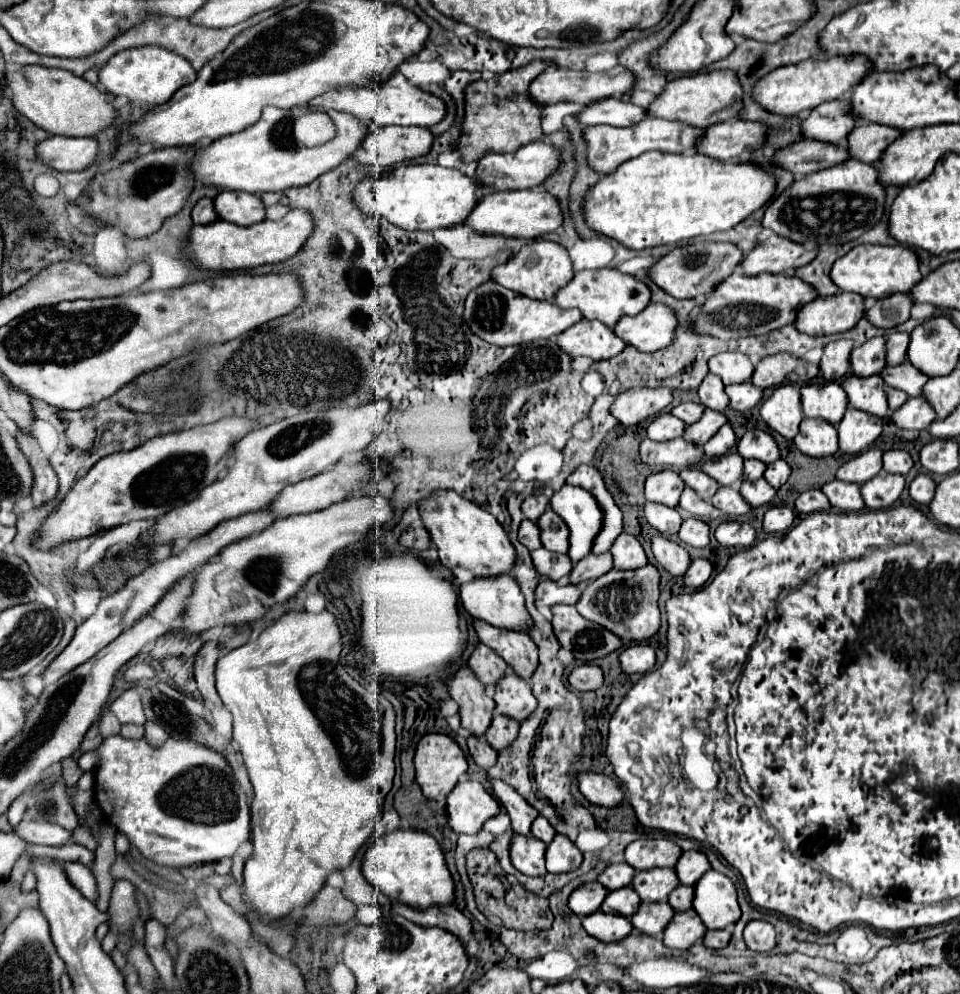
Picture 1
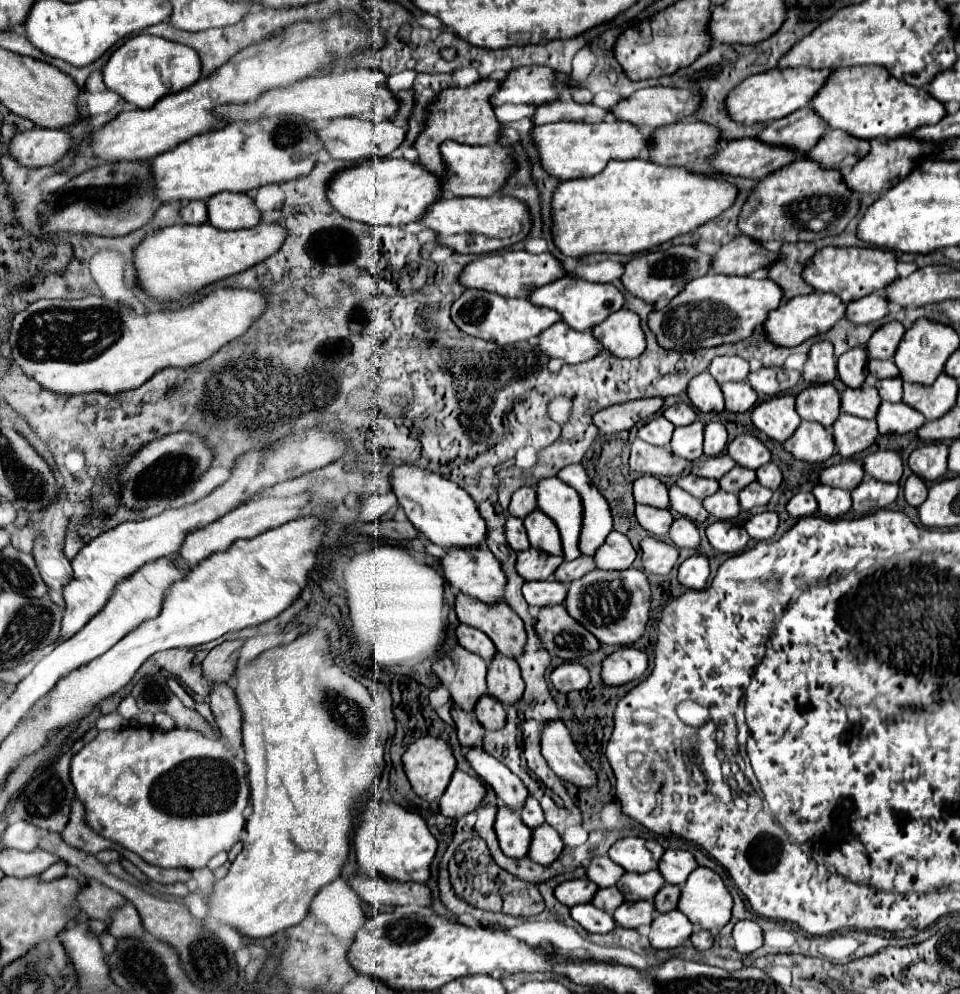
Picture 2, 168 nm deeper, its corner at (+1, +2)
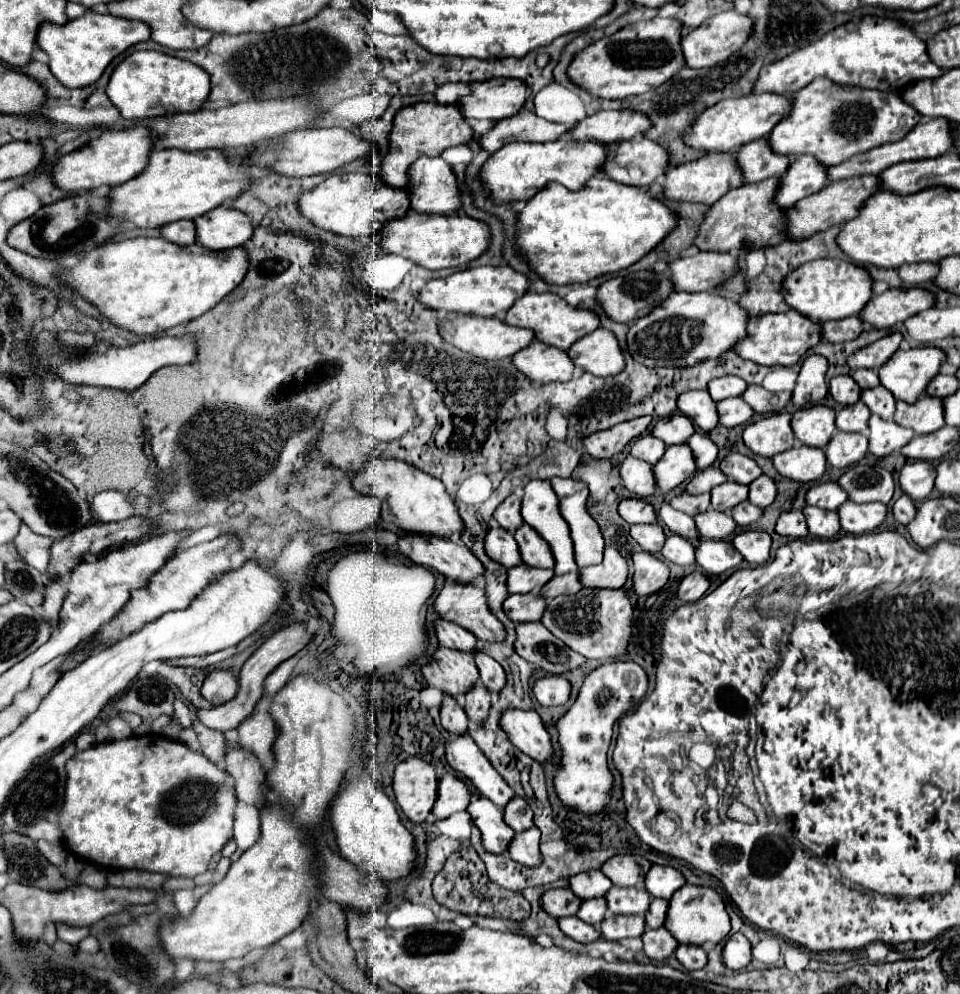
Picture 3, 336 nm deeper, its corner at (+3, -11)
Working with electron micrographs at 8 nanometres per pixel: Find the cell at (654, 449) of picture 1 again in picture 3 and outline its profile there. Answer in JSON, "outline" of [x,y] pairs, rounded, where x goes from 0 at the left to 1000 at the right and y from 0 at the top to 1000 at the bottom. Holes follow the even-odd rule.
{"outline":[[[653,458],[651,464],[645,470],[645,476],[647,476],[649,490],[655,496],[659,496],[664,500],[670,500],[670,502],[682,496],[682,480],[678,476],[678,468],[676,466]]]}

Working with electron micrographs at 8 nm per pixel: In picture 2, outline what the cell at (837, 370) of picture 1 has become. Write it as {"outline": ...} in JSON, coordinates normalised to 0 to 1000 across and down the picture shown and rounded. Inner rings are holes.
{"outline":[[[849,344],[843,354],[843,362],[836,370],[836,380],[843,386],[859,386],[872,378],[870,370],[870,356],[868,346],[864,344]]]}

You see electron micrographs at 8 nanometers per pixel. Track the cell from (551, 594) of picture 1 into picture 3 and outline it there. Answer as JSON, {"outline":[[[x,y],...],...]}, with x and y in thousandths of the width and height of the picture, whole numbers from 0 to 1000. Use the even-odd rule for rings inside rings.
{"outline":[[[547,597],[547,599],[530,599],[524,607],[524,615],[528,621],[539,627],[561,625],[568,613],[568,603],[561,597]]]}

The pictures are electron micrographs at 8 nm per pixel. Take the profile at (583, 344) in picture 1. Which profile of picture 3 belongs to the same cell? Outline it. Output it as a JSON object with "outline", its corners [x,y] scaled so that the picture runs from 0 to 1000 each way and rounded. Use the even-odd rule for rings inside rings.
{"outline":[[[553,343],[547,351],[536,355],[534,367],[553,385],[593,383],[599,371],[589,353],[566,347],[564,343]]]}

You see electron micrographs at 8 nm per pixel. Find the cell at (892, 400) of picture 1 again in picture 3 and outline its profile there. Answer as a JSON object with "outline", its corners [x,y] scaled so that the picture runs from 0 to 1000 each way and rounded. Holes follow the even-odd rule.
{"outline":[[[918,387],[903,391],[897,395],[897,403],[905,409],[907,415],[920,420],[920,422],[928,422],[932,415],[932,399],[928,399],[924,395],[924,391],[920,391]]]}

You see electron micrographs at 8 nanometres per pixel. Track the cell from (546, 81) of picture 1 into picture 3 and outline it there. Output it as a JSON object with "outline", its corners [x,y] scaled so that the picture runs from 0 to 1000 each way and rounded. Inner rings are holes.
{"outline":[[[509,79],[489,84],[491,94],[476,100],[476,108],[484,120],[520,122],[541,114],[547,104],[549,86],[536,79]]]}

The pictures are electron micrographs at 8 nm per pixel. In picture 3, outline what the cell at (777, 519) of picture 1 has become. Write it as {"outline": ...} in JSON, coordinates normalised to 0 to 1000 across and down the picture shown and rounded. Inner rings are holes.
{"outline":[[[774,534],[766,538],[764,550],[774,558],[774,562],[782,568],[795,568],[801,564],[803,540],[797,534]]]}

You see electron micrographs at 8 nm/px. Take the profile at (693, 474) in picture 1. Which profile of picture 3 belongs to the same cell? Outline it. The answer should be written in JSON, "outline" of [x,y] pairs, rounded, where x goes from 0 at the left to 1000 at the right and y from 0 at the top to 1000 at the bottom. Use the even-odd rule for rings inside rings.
{"outline":[[[709,496],[705,500],[699,502],[699,510],[705,512],[705,514],[711,514],[720,520],[728,518],[728,516],[734,516],[739,512],[739,496],[732,496],[732,498],[720,498],[720,496]]]}

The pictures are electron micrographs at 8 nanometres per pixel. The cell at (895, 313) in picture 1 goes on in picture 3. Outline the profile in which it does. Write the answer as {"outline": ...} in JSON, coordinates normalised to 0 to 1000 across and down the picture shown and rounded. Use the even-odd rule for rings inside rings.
{"outline":[[[880,319],[874,323],[859,323],[857,331],[855,331],[855,341],[859,341],[861,345],[880,345],[891,341],[897,335],[899,325],[895,323],[895,319]]]}

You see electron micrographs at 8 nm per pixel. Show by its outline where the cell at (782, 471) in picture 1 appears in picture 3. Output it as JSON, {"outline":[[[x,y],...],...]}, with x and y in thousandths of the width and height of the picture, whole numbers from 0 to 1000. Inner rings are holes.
{"outline":[[[793,478],[784,486],[780,486],[780,504],[784,508],[793,510],[793,512],[797,512],[797,510],[801,510],[805,506],[807,496],[809,496],[807,486],[799,478]]]}

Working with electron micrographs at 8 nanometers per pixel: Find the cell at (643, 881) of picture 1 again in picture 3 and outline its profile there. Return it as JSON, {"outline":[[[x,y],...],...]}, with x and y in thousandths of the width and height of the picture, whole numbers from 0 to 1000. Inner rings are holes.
{"outline":[[[636,892],[630,904],[641,921],[672,921],[678,908],[678,900],[670,892]]]}

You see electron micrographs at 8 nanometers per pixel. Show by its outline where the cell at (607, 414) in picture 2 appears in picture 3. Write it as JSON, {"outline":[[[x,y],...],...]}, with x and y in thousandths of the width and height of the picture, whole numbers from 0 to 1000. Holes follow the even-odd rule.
{"outline":[[[664,420],[661,424],[651,424],[649,428],[641,428],[632,434],[611,438],[607,442],[607,448],[616,460],[636,462],[639,458],[647,456],[657,442],[672,436],[676,426],[678,426],[678,420]]]}

